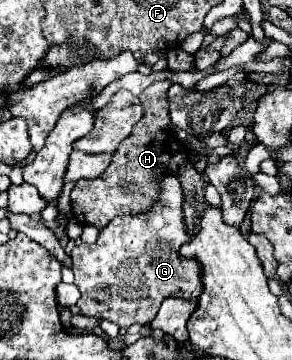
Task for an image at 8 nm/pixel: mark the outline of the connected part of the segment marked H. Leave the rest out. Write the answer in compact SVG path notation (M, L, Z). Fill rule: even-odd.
M154 82L154 84L150 84L150 86L148 86L148 88L146 88L146 90L144 90L144 92L142 92L142 94L140 94L140 100L142 100L142 106L144 106L144 118L142 118L142 120L140 120L140 122L138 122L138 124L136 124L136 128L134 128L134 132L132 132L132 134L130 134L130 136L128 136L128 138L126 138L126 140L124 140L124 142L122 142L122 144L120 144L120 146L118 146L118 150L116 150L116 152L114 152L114 158L112 158L112 164L110 164L110 166L108 166L108 168L106 168L106 170L104 170L104 172L102 172L102 176L98 176L98 178L92 178L92 180L78 180L78 182L76 182L76 186L74 186L74 190L72 190L72 214L74 214L74 216L76 216L76 220L78 220L78 222L80 222L80 224L90 224L90 226L96 226L96 228L98 228L98 230L102 230L102 228L104 228L104 226L108 226L108 224L110 224L110 220L112 220L112 218L114 218L114 216L134 216L134 214L144 214L144 212L148 212L148 210L150 210L150 208L152 208L152 204L154 204L154 200L156 200L156 202L158 202L158 200L160 200L160 198L158 198L158 196L160 196L160 180L162 180L162 178L164 178L164 176L166 176L166 174L172 174L172 176L176 176L176 178L178 178L178 180L180 180L180 184L182 184L182 192L184 192L184 204L182 204L182 210L184 210L184 224L186 224L186 232L188 232L188 234L190 234L190 236L194 236L194 232L198 232L198 226L196 226L196 224L194 224L194 220L196 220L196 218L198 218L198 214L200 214L200 212L202 212L202 202L206 202L206 198L204 198L204 190L206 190L206 184L208 184L208 176L206 176L206 174L204 174L204 172L198 172L198 170L196 170L196 168L194 168L194 166L192 166L192 162L190 162L190 154L192 154L192 152L190 152L190 150L188 150L188 148L186 148L186 146L184 146L184 142L182 142L182 140L178 140L178 138L176 138L176 136L174 136L174 134L172 134L172 126L170 126L170 108L168 108L168 88L170 88L170 84L158 84L158 82ZM186 196L188 196L188 198L194 198L194 200L196 200L196 202L198 202L198 204L200 204L200 212L198 212L198 210L196 210L196 208L194 208L194 206L190 206L190 204L188 204L188 202L186 202Z

